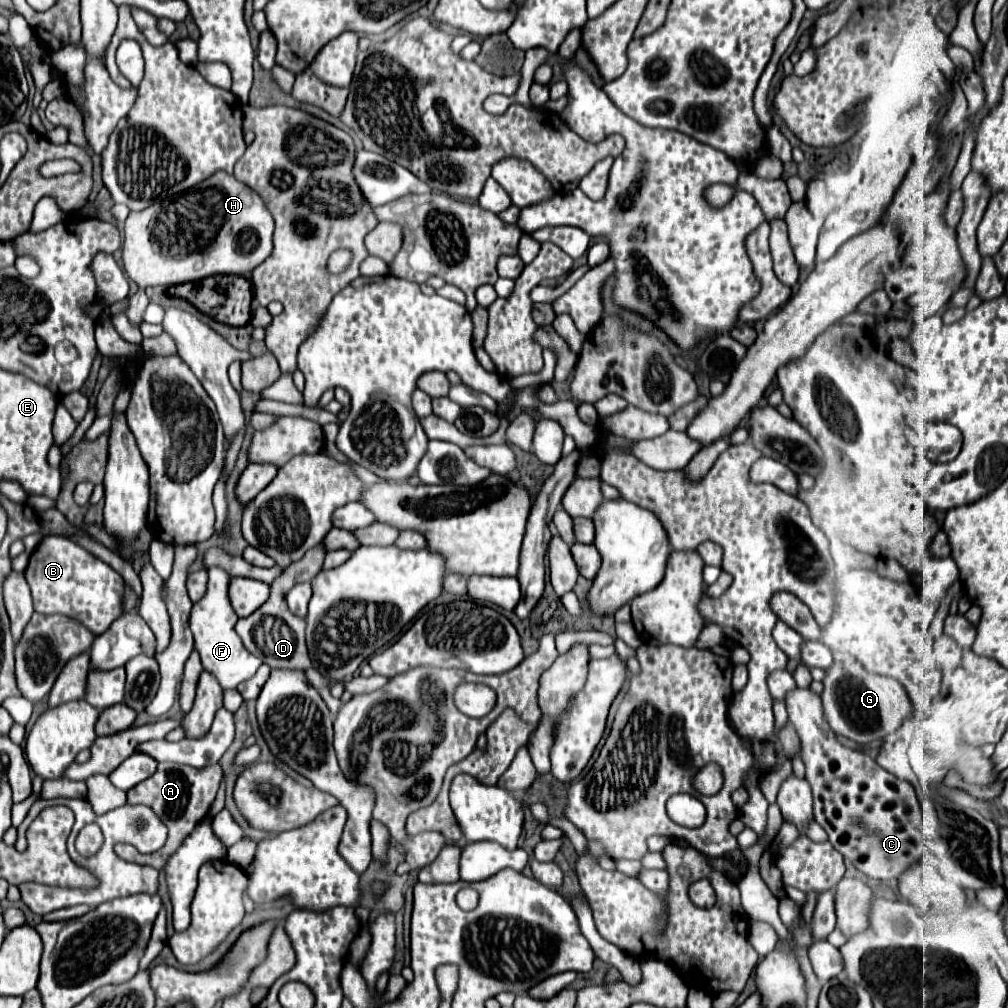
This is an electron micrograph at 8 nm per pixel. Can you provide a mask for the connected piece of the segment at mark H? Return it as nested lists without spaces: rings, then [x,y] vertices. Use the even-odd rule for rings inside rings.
[[[215,173],[201,181],[193,189],[179,193],[173,199],[159,201],[147,209],[131,211],[125,221],[123,239],[123,265],[125,273],[143,289],[149,285],[179,285],[199,281],[209,275],[239,275],[249,277],[251,271],[261,265],[273,251],[273,217],[265,209],[265,203],[249,187],[241,185],[233,175]]]

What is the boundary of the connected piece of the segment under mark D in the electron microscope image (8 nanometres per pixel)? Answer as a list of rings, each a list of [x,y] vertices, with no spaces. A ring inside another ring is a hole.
[[[317,545],[317,547],[309,549],[299,561],[285,567],[281,571],[281,575],[275,577],[275,581],[271,583],[269,599],[255,613],[251,613],[245,619],[239,619],[235,625],[235,631],[241,637],[247,651],[253,653],[255,657],[259,657],[271,669],[309,669],[311,667],[307,647],[305,647],[305,619],[293,617],[289,613],[287,603],[285,603],[285,595],[295,585],[295,579],[313,579],[321,571],[323,559],[325,559],[325,549],[323,549],[323,545]],[[267,617],[271,617],[275,621],[275,625],[269,629],[265,627]]]

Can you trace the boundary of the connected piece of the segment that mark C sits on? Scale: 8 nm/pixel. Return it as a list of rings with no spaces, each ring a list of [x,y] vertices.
[[[795,687],[793,691],[787,693],[785,703],[787,703],[789,721],[793,723],[793,727],[797,729],[797,733],[799,733],[799,737],[801,737],[801,745],[803,745],[801,759],[803,759],[803,763],[805,763],[805,767],[807,767],[805,779],[809,781],[809,785],[811,785],[811,789],[813,789],[815,821],[827,831],[831,845],[833,845],[845,859],[849,859],[861,873],[865,873],[865,875],[871,877],[871,879],[879,879],[879,881],[883,881],[883,879],[897,879],[905,869],[909,869],[911,861],[913,861],[915,857],[921,857],[921,853],[923,853],[923,841],[925,841],[925,837],[923,837],[923,833],[921,833],[921,807],[919,807],[919,803],[917,803],[917,795],[915,795],[913,785],[907,783],[907,781],[897,779],[895,775],[891,775],[889,771],[885,771],[883,767],[879,767],[879,765],[875,763],[875,759],[871,759],[869,755],[865,755],[865,753],[861,753],[861,751],[853,751],[853,749],[849,749],[849,747],[843,747],[843,745],[835,739],[835,733],[829,729],[829,725],[825,725],[825,717],[823,717],[823,709],[821,709],[821,699],[819,699],[819,695],[815,695],[811,689]]]

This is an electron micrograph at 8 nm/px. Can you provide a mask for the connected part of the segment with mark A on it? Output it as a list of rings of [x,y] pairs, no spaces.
[[[159,763],[157,771],[149,779],[145,779],[143,783],[139,783],[133,789],[127,791],[127,803],[131,803],[131,805],[135,805],[135,803],[149,805],[165,821],[165,825],[169,829],[167,843],[163,845],[163,849],[159,849],[151,855],[141,855],[131,845],[117,845],[115,847],[117,855],[125,861],[133,861],[133,863],[141,863],[141,865],[151,865],[155,869],[163,869],[167,865],[169,857],[181,847],[183,839],[207,815],[207,811],[209,811],[209,807],[211,807],[211,803],[217,795],[221,777],[223,777],[223,771],[221,771],[219,765],[207,765],[207,767],[201,767],[201,769],[195,769],[195,767],[189,767],[189,765]]]

